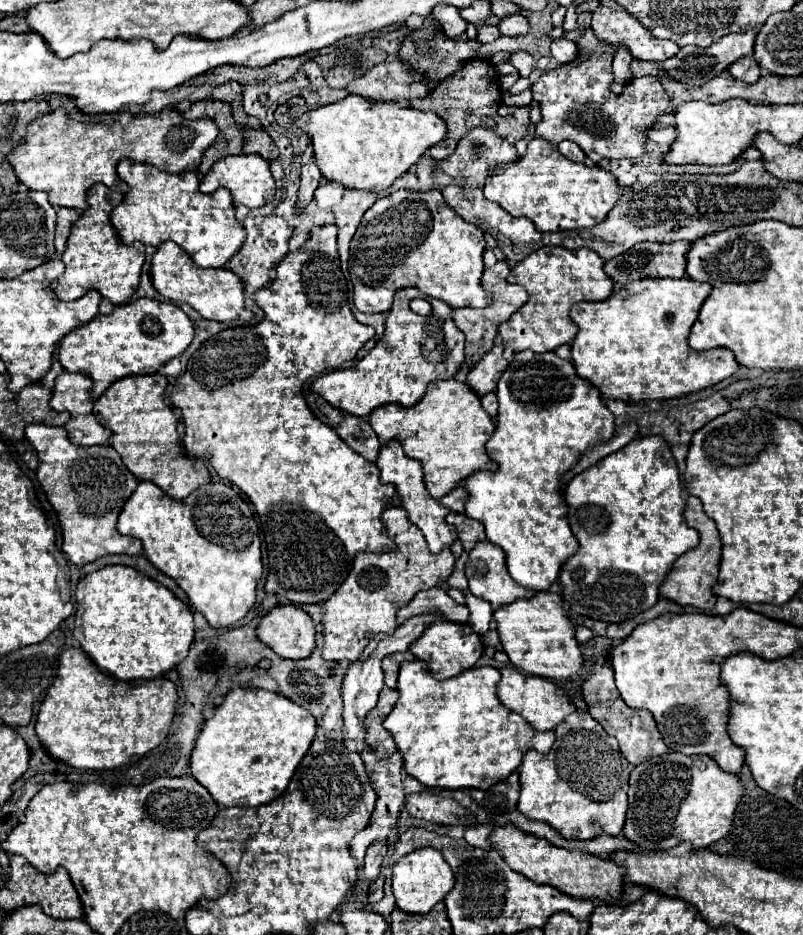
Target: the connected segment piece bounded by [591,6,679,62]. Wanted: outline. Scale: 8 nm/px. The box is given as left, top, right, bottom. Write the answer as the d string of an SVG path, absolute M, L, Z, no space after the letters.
M599 6L593 12L595 38L599 42L609 44L613 50L625 48L635 60L663 62L679 52L679 46L671 40L655 40L643 26L637 24L633 16L627 16L623 8L607 8Z

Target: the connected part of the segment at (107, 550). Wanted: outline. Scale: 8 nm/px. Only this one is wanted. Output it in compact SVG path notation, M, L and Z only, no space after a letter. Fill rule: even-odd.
M29 424L25 438L37 452L37 480L47 494L47 500L59 516L63 530L63 552L77 566L97 560L105 554L141 554L143 544L133 536L117 532L117 516L127 498L137 488L139 480L125 468L121 456L111 446L77 446L67 438L65 428Z

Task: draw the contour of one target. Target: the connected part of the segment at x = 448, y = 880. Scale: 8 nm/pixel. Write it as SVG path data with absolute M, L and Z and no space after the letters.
M419 848L397 860L393 866L393 894L397 900L397 908L407 914L427 914L437 902L451 892L455 884L455 876L451 866L443 860L443 854L435 848Z

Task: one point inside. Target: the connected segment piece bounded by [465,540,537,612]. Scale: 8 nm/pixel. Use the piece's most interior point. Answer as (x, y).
(487, 575)

